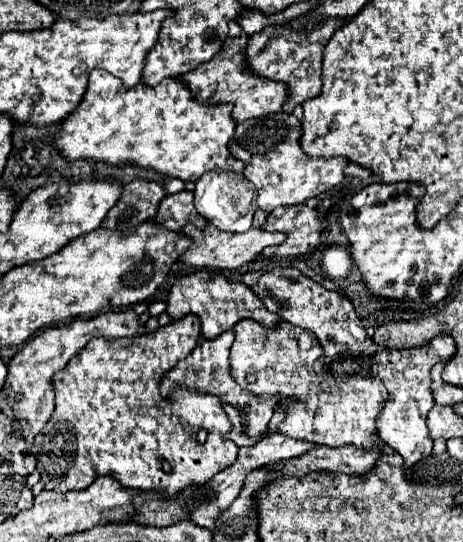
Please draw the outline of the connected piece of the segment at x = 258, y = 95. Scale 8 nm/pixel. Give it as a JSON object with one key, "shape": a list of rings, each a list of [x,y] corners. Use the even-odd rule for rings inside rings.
{"shape":[[[230,21],[230,33],[222,51],[214,59],[202,63],[198,69],[184,73],[180,77],[184,83],[188,83],[194,97],[202,103],[210,103],[210,105],[234,103],[232,117],[238,123],[252,117],[266,115],[266,113],[282,111],[282,105],[286,103],[286,85],[278,81],[270,81],[268,77],[258,77],[256,73],[250,71],[246,61],[246,41],[248,41],[248,35],[242,31],[238,21]]]}

